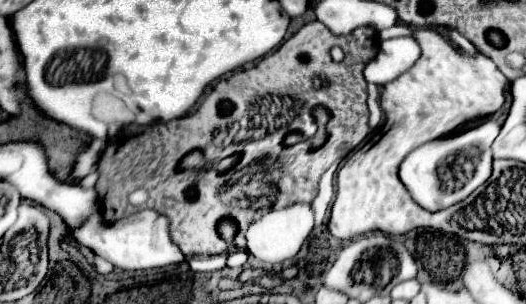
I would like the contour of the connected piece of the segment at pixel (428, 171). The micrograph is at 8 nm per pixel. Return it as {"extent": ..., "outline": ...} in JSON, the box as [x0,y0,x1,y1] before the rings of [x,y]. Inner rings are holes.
{"extent":[398,132,492,212],"outline":[[[458,132],[458,134],[450,134],[450,136],[444,136],[444,138],[426,142],[422,146],[418,146],[416,150],[412,150],[404,158],[404,162],[400,164],[398,176],[400,176],[402,184],[406,186],[406,190],[410,192],[410,196],[422,208],[426,208],[430,212],[436,212],[436,210],[444,210],[444,208],[450,208],[450,206],[462,202],[468,194],[472,194],[480,184],[484,184],[488,180],[490,172],[492,172],[492,152],[490,152],[490,148],[488,150],[478,150],[478,152],[470,152],[470,150],[466,152],[460,146],[460,132]],[[460,152],[462,152],[462,158],[458,158],[460,160],[458,172],[454,174],[450,170],[448,176],[444,172],[440,174],[440,168],[444,166],[448,156],[450,154],[458,154],[460,156]]]}

